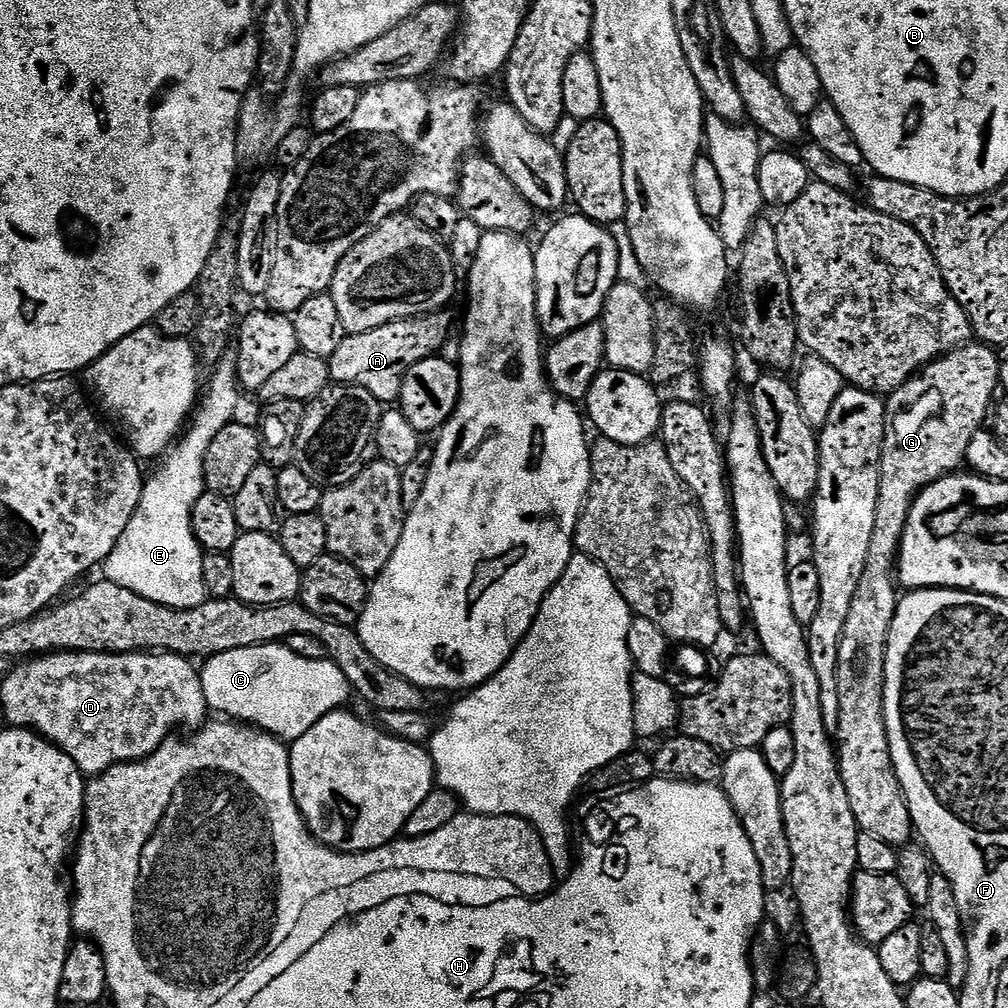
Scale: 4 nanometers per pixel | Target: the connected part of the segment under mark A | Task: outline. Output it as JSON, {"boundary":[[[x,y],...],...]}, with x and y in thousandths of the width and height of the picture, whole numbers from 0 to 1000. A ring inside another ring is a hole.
{"boundary":[[[437,308],[413,317],[393,317],[359,329],[342,332],[338,343],[325,355],[326,374],[332,380],[352,383],[370,389],[379,401],[392,400],[396,396],[398,376],[403,367],[437,347],[448,323],[446,310]]]}

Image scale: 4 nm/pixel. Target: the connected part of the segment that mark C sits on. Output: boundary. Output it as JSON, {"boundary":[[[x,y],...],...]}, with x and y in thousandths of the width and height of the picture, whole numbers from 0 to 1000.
{"boundary":[[[278,637],[257,639],[254,642],[218,647],[207,652],[201,658],[202,663],[200,661],[198,665],[198,676],[205,701],[227,713],[259,722],[284,736],[295,734],[300,728],[304,728],[312,717],[338,699],[336,697],[339,692],[336,687],[346,686],[347,680],[340,665],[327,653],[304,653],[286,642],[288,641]]]}

